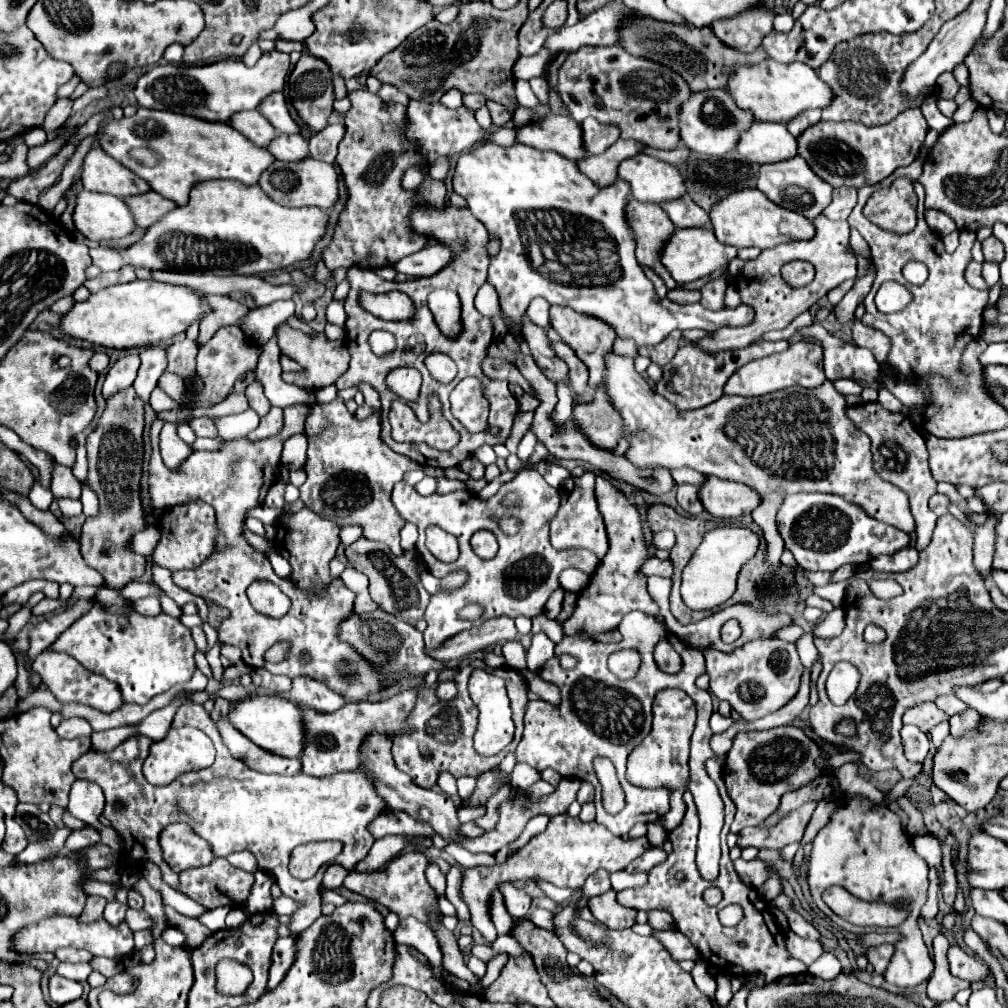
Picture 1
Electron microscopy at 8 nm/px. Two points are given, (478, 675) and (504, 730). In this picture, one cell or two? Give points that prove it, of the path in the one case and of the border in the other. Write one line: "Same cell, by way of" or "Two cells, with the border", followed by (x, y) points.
Same cell, by way of (493, 703)

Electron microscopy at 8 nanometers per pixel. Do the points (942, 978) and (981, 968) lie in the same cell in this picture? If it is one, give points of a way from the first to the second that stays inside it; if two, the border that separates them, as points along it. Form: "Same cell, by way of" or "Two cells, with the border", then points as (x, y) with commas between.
Two cells, with the border (951, 946), (947, 951), (947, 959), (952, 976), (968, 980), (971, 983)

